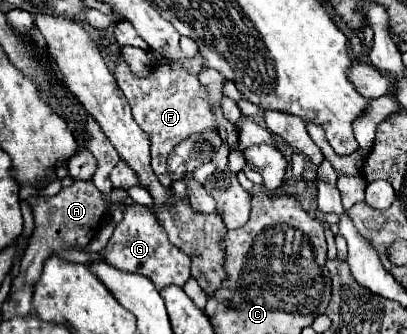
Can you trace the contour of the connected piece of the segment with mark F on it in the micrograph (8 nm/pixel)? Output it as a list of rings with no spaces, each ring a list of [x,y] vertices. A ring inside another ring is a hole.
[[[115,56],[115,78],[119,88],[123,90],[125,98],[131,102],[133,118],[149,134],[151,142],[151,158],[153,158],[153,170],[161,184],[167,188],[171,186],[171,178],[167,176],[167,156],[169,152],[183,142],[189,134],[205,132],[207,128],[215,128],[215,114],[211,112],[211,102],[205,92],[205,88],[199,84],[197,76],[187,74],[179,62],[165,60],[161,66],[157,66],[147,78],[135,78],[129,70],[129,66],[121,60],[121,56]]]

